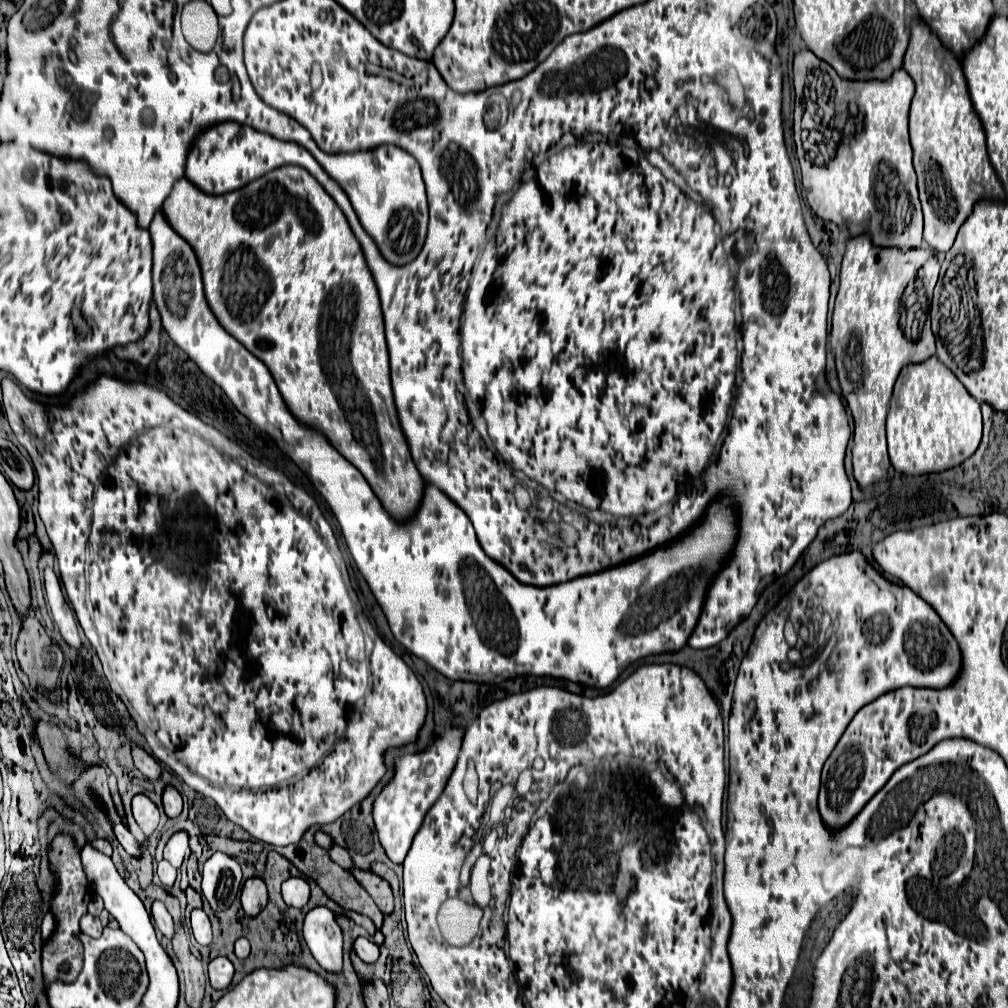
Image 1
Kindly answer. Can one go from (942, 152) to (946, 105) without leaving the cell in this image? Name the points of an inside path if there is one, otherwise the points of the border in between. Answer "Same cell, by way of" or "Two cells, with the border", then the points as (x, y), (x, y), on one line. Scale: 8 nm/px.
Same cell, by way of (936, 143), (940, 114)

